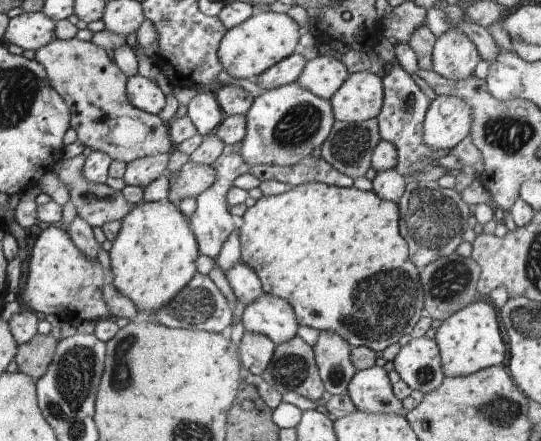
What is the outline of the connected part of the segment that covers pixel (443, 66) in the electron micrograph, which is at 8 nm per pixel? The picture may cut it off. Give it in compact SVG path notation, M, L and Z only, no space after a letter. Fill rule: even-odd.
M450 27L437 37L433 47L433 70L448 79L463 80L475 73L479 53L461 30Z

